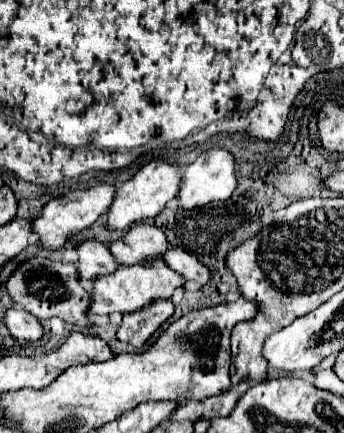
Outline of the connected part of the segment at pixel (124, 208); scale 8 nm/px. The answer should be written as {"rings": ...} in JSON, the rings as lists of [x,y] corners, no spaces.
{"rings":[[[151,161],[145,167],[141,167],[129,181],[117,187],[113,205],[107,211],[107,221],[103,223],[109,231],[123,231],[133,223],[139,223],[143,219],[151,219],[157,213],[163,211],[163,207],[175,199],[179,191],[179,183],[183,177],[183,169],[177,165],[167,165],[163,161]]]}

